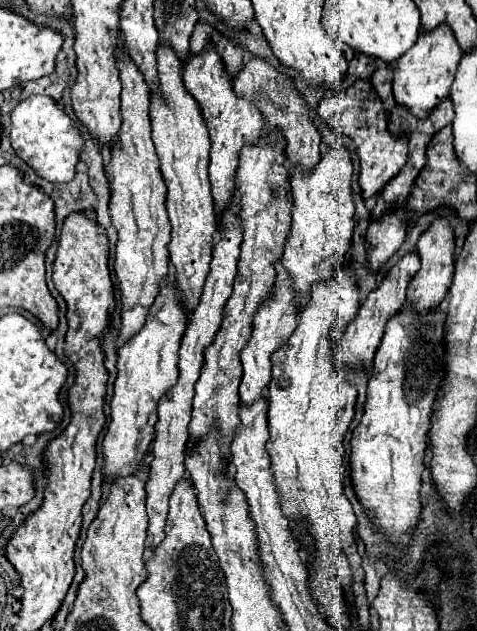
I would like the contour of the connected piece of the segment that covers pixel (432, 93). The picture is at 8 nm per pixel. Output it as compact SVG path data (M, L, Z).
M439 26L435 28L435 32L421 32L413 48L405 52L395 64L393 96L397 106L405 108L417 120L425 120L439 106L439 102L449 96L449 88L453 84L459 60L461 48L455 38L451 38L451 30L447 26Z

